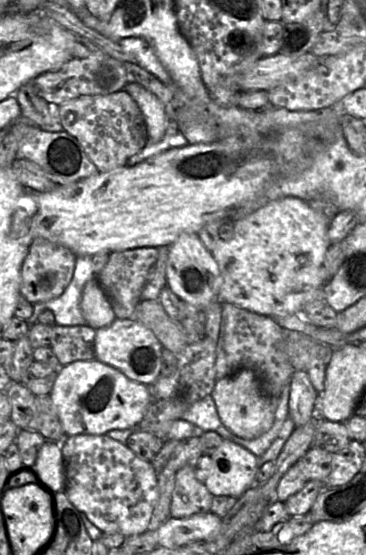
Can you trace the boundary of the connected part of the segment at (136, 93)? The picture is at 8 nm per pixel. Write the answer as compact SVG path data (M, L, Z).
M129 81L124 90L139 106L148 136L148 143L159 142L167 133L167 112L159 98L135 81Z

